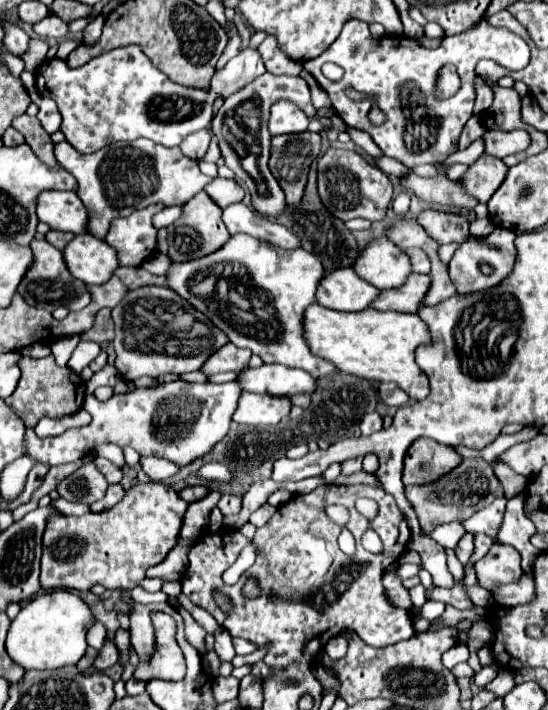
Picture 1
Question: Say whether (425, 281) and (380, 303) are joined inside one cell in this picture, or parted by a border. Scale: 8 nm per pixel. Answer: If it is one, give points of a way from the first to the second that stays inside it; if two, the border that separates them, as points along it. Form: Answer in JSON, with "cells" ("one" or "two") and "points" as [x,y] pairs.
{"cells":"one","points":[[404,299]]}

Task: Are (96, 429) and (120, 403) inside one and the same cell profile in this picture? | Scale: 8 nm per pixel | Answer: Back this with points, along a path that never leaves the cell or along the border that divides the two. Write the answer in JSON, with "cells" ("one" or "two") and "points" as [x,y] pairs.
{"cells":"one","points":[[95,426]]}

